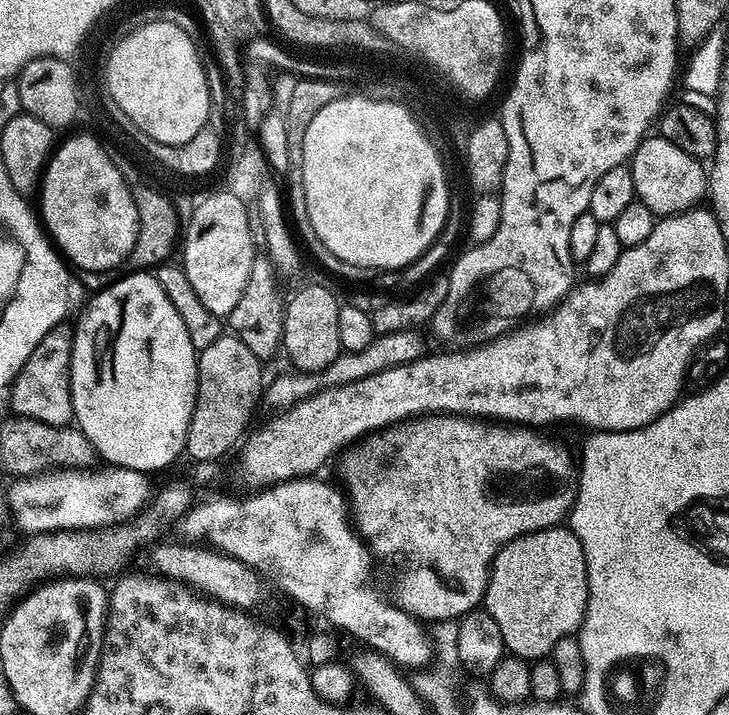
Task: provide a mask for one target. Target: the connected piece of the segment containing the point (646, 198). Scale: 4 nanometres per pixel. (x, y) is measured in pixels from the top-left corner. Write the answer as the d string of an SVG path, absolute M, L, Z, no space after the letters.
M659 134L649 135L637 146L630 167L636 199L650 206L657 218L689 212L703 201L700 200L703 196L705 199L710 188L710 176L705 165Z

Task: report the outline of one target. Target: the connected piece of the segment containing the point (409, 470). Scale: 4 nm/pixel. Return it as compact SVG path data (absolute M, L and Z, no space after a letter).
M425 414L400 421L379 432L373 432L351 445L339 457L340 476L344 479L346 500L350 505L350 516L354 521L355 531L367 545L369 552L377 561L393 560L400 571L396 580L397 608L416 617L421 622L437 620L456 620L467 612L473 611L483 601L484 591L488 585L488 574L492 571L492 560L500 553L500 548L509 544L514 538L524 536L527 532L537 532L543 528L555 528L572 511L572 504L580 489L580 469L577 457L564 444L543 436L543 431L532 426L513 426L508 422L489 422L484 418L473 418L463 414Z

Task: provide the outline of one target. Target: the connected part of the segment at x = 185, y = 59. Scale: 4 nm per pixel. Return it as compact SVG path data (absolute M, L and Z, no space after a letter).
M168 21L150 22L135 29L131 35L125 35L122 40L124 44L114 47L104 64L107 69L108 90L114 96L114 102L130 118L130 122L150 139L170 146L189 142L194 134L205 128L209 123L208 110L214 106L206 90L204 69L198 66L196 44L187 39L190 38Z

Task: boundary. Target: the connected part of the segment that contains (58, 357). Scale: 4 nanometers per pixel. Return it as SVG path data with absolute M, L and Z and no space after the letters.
M65 322L54 326L34 346L34 354L26 358L26 366L17 372L11 385L12 412L17 416L25 416L31 420L46 422L55 428L67 428L74 420L72 405L72 347L76 333L71 323Z

